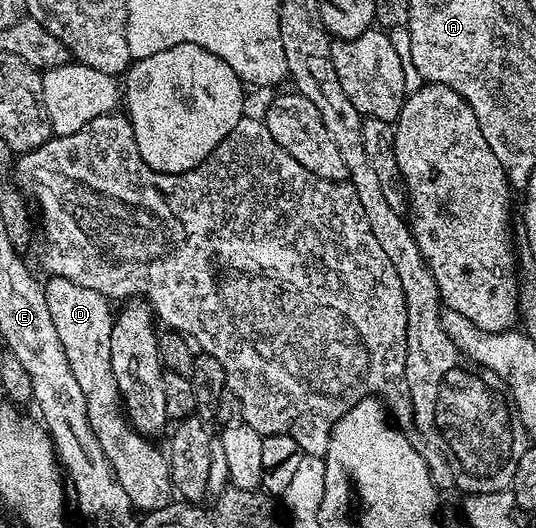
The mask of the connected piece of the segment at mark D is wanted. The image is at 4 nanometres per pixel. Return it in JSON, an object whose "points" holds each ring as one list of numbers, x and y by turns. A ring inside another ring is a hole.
{"points":[[49,277,43,283,46,304,50,304,50,316,54,316,54,328,58,328,58,340,62,340,62,348,66,352,66,360,70,360,70,368,74,372,74,380,82,388,82,396,86,396,86,416,94,436,98,436,98,444,102,444,102,452,106,452,106,460,110,460,110,468,130,496,133,507,140,512,160,509,173,501,172,477,168,467,165,451,155,446,155,441,134,429,131,421,126,419,124,407,120,400,118,384,114,380,112,361,110,360,110,332,114,321,114,310,111,310,109,299,104,298,94,288,82,288,82,284,74,284,69,278]]}

